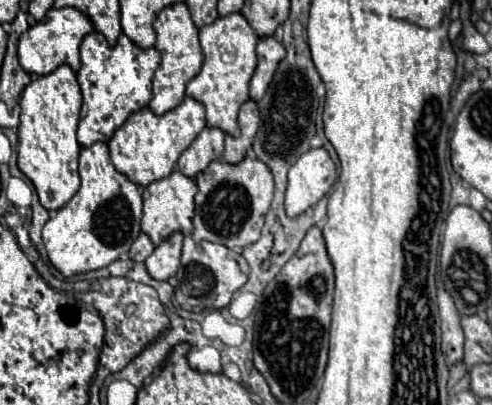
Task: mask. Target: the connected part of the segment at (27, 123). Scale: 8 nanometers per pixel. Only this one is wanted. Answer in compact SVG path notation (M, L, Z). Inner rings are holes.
M60 66L52 74L32 80L20 98L20 126L18 126L18 168L34 184L40 204L46 210L60 210L80 188L76 126L80 118L82 94L76 74L70 66Z

